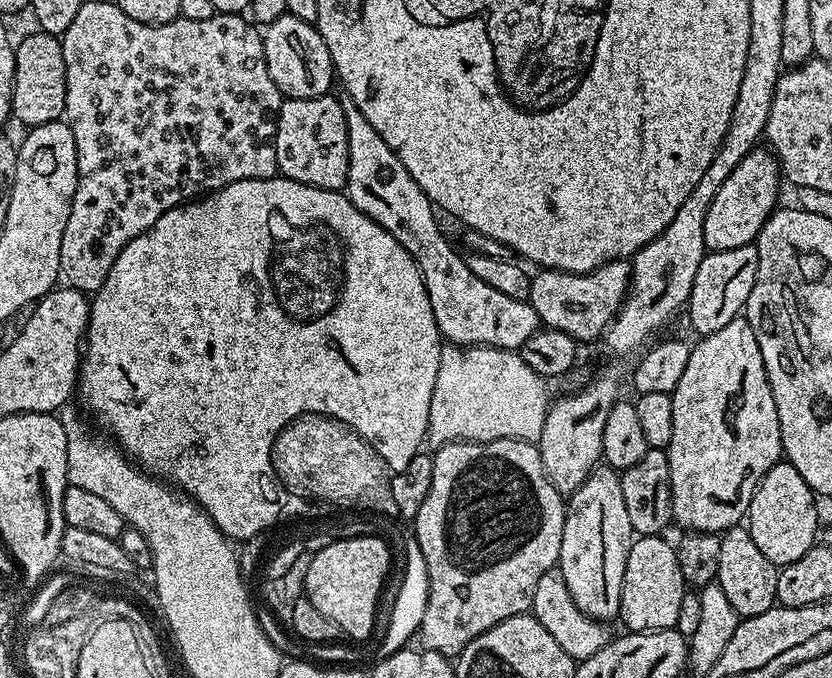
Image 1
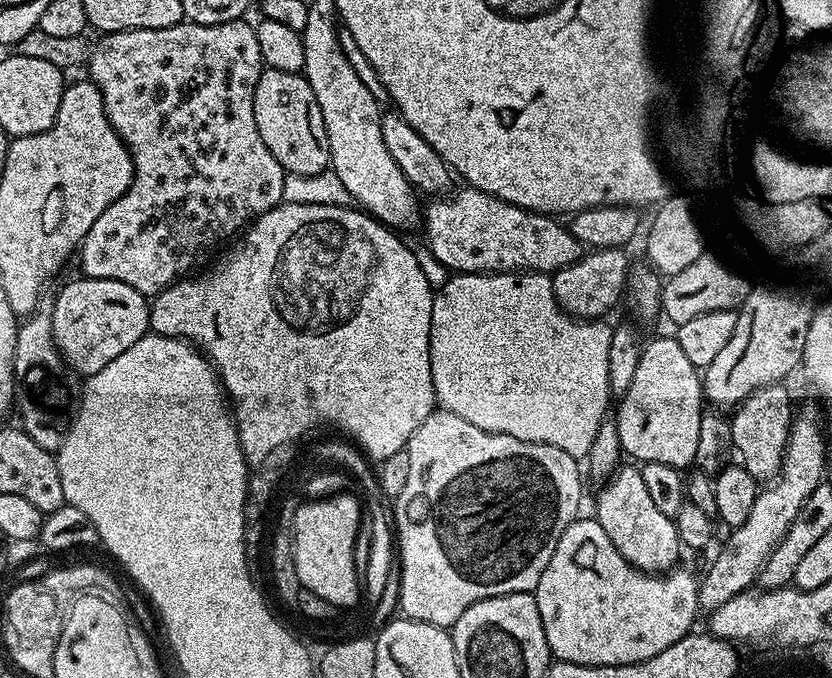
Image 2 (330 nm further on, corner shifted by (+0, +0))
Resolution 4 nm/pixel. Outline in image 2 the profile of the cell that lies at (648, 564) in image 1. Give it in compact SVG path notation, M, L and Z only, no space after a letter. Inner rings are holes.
M617 467L601 487L605 488L596 496L594 519L600 523L602 530L606 530L606 538L614 542L618 554L622 554L622 558L639 572L663 574L673 571L678 564L676 559L682 553L676 521L654 506L650 494L646 494L646 486L642 486L640 468L624 467Z

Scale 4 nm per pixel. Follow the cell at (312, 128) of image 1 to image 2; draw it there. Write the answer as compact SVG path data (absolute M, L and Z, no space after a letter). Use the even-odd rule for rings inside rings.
M265 68L254 90L254 122L258 122L258 134L266 142L266 150L278 158L285 173L293 176L309 176L329 171L332 155L326 134L326 122L322 122L322 110L310 82L303 74Z

